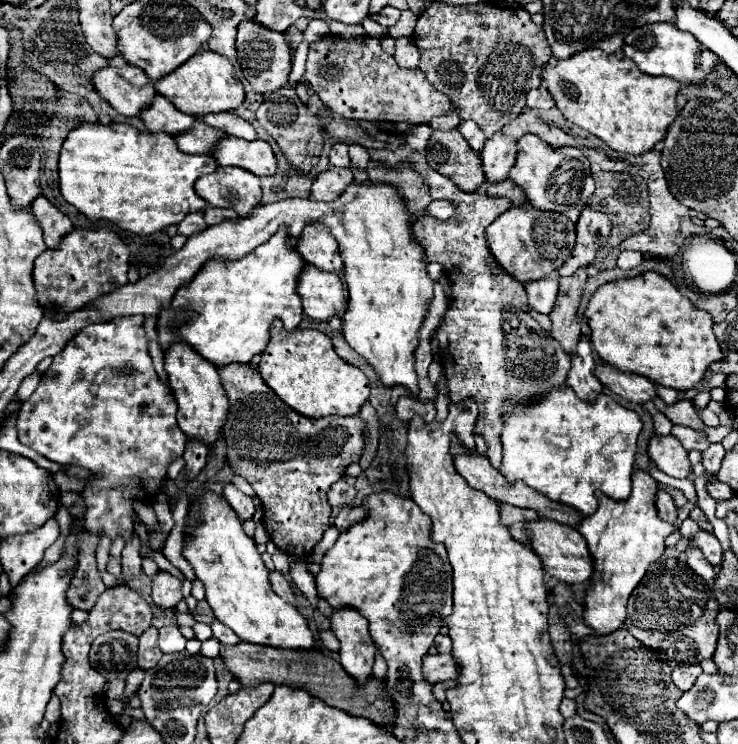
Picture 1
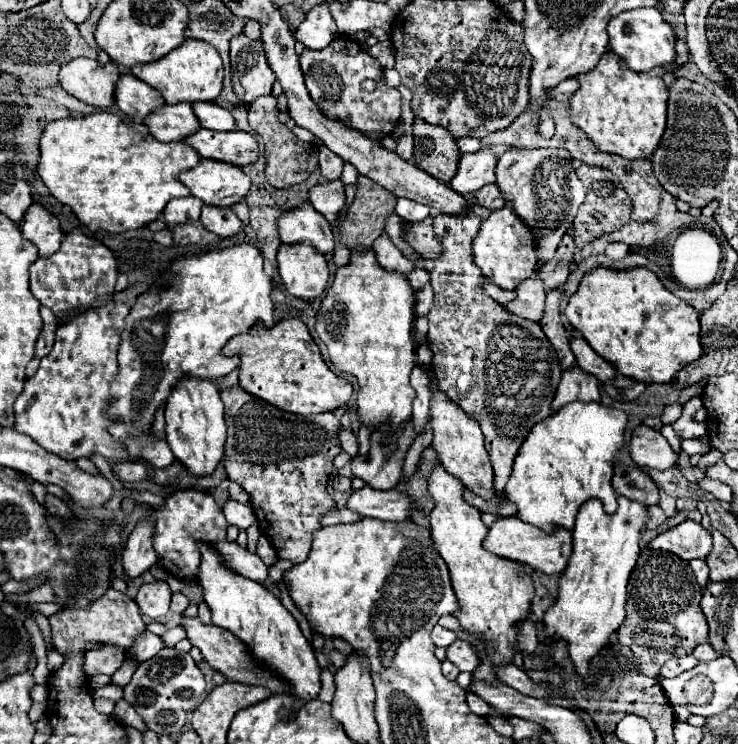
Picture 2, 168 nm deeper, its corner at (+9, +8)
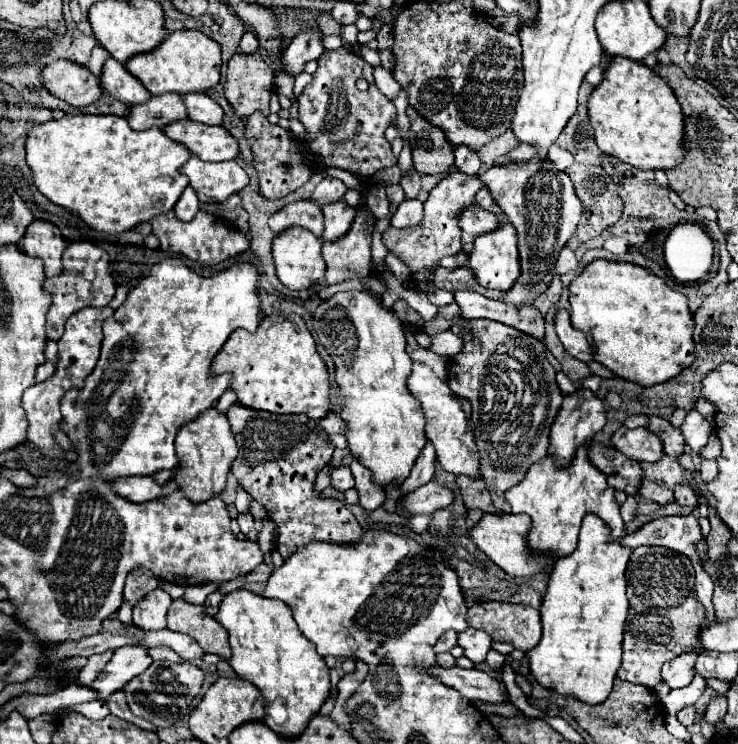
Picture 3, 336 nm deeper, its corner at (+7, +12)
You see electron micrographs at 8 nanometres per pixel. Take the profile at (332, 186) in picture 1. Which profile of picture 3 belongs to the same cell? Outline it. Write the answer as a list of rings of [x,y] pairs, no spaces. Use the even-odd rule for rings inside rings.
[[[339,200],[339,204],[325,204],[325,208],[321,210],[325,216],[325,232],[323,232],[325,242],[335,242],[341,236],[345,236],[357,214],[355,208],[347,206],[343,200]]]

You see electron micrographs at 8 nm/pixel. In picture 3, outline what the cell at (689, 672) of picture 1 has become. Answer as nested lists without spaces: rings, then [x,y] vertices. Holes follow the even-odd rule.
[[[689,652],[689,654],[681,654],[681,656],[665,662],[663,664],[663,682],[669,688],[689,686],[695,676],[695,660],[697,660],[697,656],[693,656],[693,652]]]

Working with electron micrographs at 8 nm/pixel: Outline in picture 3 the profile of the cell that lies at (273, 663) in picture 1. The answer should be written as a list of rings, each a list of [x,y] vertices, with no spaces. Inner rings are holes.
[[[181,598],[173,600],[167,612],[167,628],[191,636],[205,652],[217,654],[227,662],[231,660],[227,630],[215,618],[205,614],[203,606],[189,604]]]

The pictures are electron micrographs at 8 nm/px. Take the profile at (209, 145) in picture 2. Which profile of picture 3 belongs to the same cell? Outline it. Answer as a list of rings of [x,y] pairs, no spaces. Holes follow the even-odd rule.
[[[175,120],[163,128],[165,136],[183,144],[191,154],[205,162],[235,160],[239,154],[237,140],[223,126],[207,126],[191,120]]]

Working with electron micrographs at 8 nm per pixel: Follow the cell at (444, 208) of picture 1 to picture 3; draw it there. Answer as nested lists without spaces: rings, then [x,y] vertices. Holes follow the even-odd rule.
[[[405,200],[399,204],[397,212],[391,218],[391,226],[393,228],[409,228],[409,226],[417,226],[421,220],[421,212],[423,212],[423,204],[419,200]]]

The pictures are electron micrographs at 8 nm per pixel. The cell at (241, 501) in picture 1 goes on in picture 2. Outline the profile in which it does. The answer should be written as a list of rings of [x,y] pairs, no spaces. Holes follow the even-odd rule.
[[[233,498],[225,500],[225,504],[221,506],[221,510],[223,510],[227,522],[233,524],[233,526],[237,526],[237,528],[241,528],[241,530],[247,530],[255,522],[255,514],[253,514],[251,506],[243,504],[243,502],[237,502]]]

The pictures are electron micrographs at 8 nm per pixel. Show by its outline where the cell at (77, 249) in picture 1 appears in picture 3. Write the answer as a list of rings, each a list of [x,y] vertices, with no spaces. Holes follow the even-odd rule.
[[[71,242],[63,256],[65,272],[55,278],[45,280],[45,290],[51,294],[53,302],[47,312],[47,340],[59,340],[63,336],[63,324],[67,318],[87,306],[107,306],[115,294],[115,284],[109,274],[109,256],[95,244]]]

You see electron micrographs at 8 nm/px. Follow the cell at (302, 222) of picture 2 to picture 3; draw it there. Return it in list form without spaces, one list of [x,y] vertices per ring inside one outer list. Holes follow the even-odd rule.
[[[301,200],[301,202],[291,202],[289,206],[281,208],[269,218],[269,226],[273,228],[275,234],[291,228],[291,226],[303,226],[311,230],[315,236],[321,236],[323,232],[323,212],[317,208],[311,200]]]

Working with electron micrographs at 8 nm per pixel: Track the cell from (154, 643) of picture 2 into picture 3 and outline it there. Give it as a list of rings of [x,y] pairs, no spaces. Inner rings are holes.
[[[123,646],[117,648],[113,658],[101,670],[101,674],[89,684],[91,690],[97,692],[99,700],[107,700],[113,692],[125,688],[129,680],[139,676],[149,668],[151,660],[147,648],[143,646]]]

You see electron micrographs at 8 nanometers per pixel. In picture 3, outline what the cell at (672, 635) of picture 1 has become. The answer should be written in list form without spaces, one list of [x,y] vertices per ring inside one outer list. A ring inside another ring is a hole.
[[[639,546],[631,552],[627,564],[627,600],[629,614],[625,622],[625,640],[623,640],[623,664],[617,672],[617,678],[629,680],[633,684],[641,684],[647,688],[655,688],[661,682],[661,666],[685,652],[693,652],[693,636],[697,636],[697,628],[701,626],[701,604],[697,604],[695,592],[695,570],[687,556],[673,552],[661,546]]]

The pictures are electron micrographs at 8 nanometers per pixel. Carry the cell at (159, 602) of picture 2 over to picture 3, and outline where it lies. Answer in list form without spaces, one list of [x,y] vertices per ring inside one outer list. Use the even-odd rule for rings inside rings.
[[[155,588],[149,596],[145,596],[135,608],[133,608],[133,622],[135,626],[143,630],[163,630],[167,628],[165,614],[169,610],[171,596],[163,592],[161,588]]]

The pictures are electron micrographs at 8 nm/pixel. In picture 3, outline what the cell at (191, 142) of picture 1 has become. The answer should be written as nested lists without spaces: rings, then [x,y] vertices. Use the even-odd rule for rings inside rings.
[[[165,92],[161,96],[151,96],[145,104],[135,104],[129,106],[127,122],[135,130],[145,130],[145,128],[165,128],[173,120],[181,120],[185,116],[185,104],[181,96],[175,92]]]

